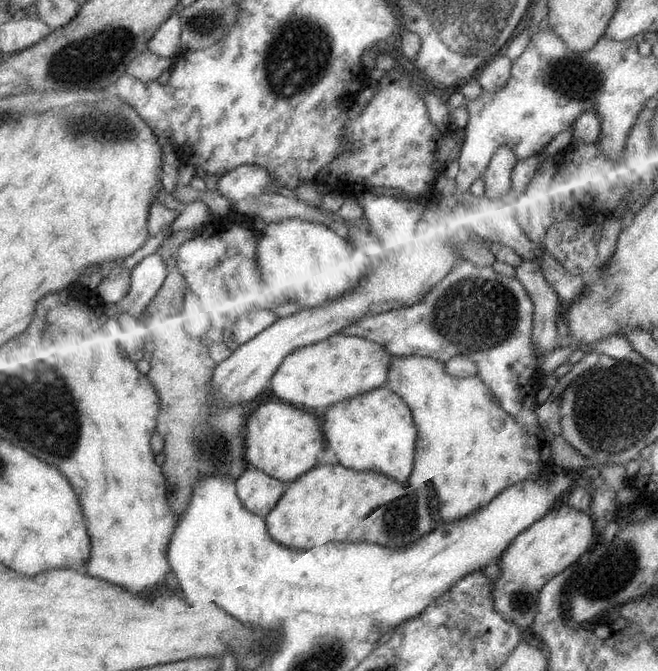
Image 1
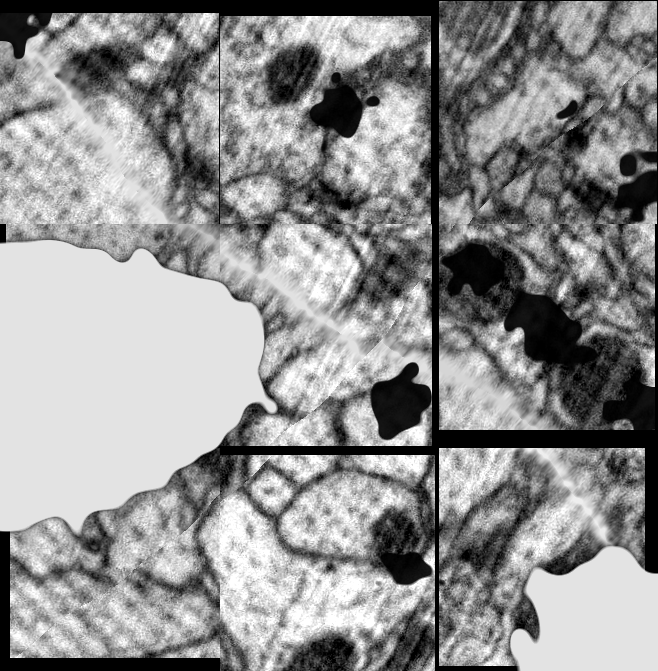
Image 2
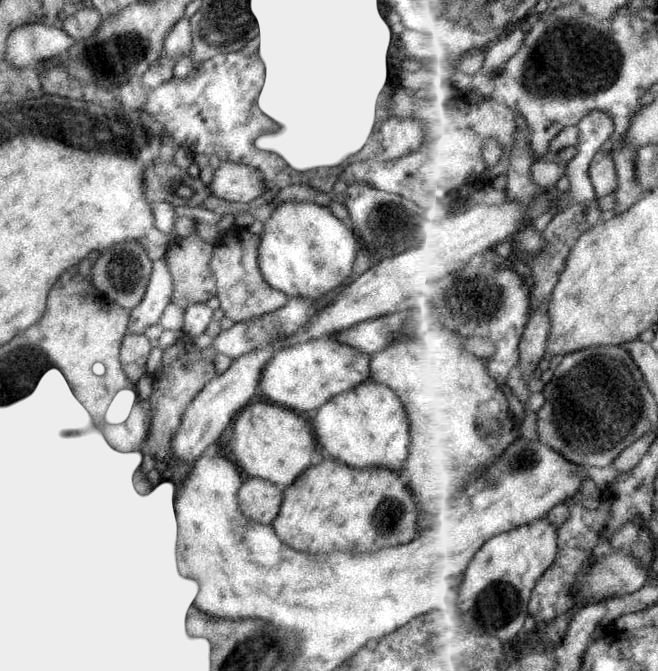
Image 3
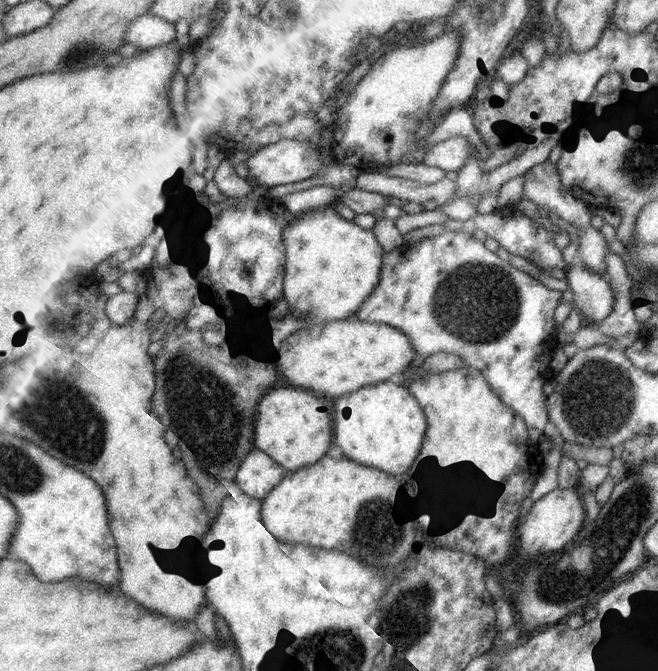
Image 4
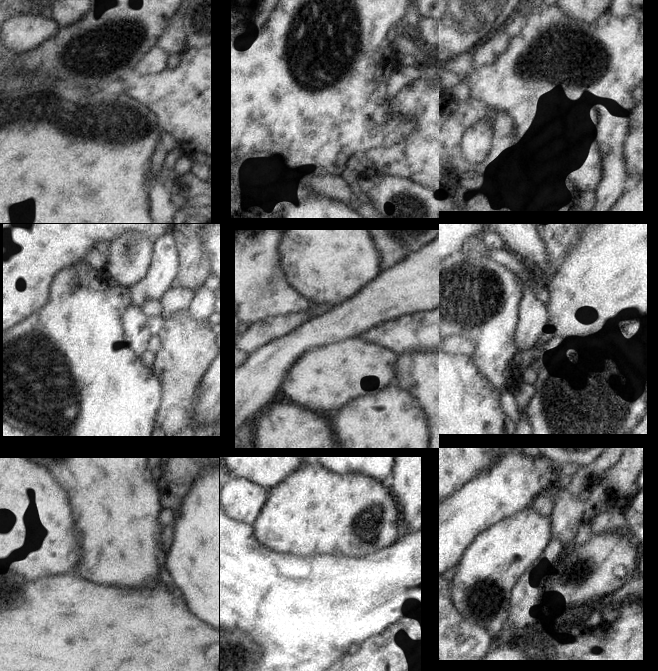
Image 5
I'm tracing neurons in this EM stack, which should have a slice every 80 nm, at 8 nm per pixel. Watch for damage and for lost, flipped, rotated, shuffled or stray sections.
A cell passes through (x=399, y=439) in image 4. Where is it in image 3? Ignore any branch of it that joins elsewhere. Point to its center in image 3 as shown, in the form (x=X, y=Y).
(x=365, y=427)

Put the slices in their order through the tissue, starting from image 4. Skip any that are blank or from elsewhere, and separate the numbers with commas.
4, 2, 1, 5, 3

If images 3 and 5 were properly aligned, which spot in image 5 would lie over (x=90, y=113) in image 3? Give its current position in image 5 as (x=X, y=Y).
(x=81, y=104)

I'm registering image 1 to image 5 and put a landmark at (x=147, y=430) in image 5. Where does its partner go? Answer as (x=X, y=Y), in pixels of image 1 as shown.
(x=142, y=444)

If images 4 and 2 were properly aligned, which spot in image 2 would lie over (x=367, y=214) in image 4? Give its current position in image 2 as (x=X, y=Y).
(x=350, y=228)

